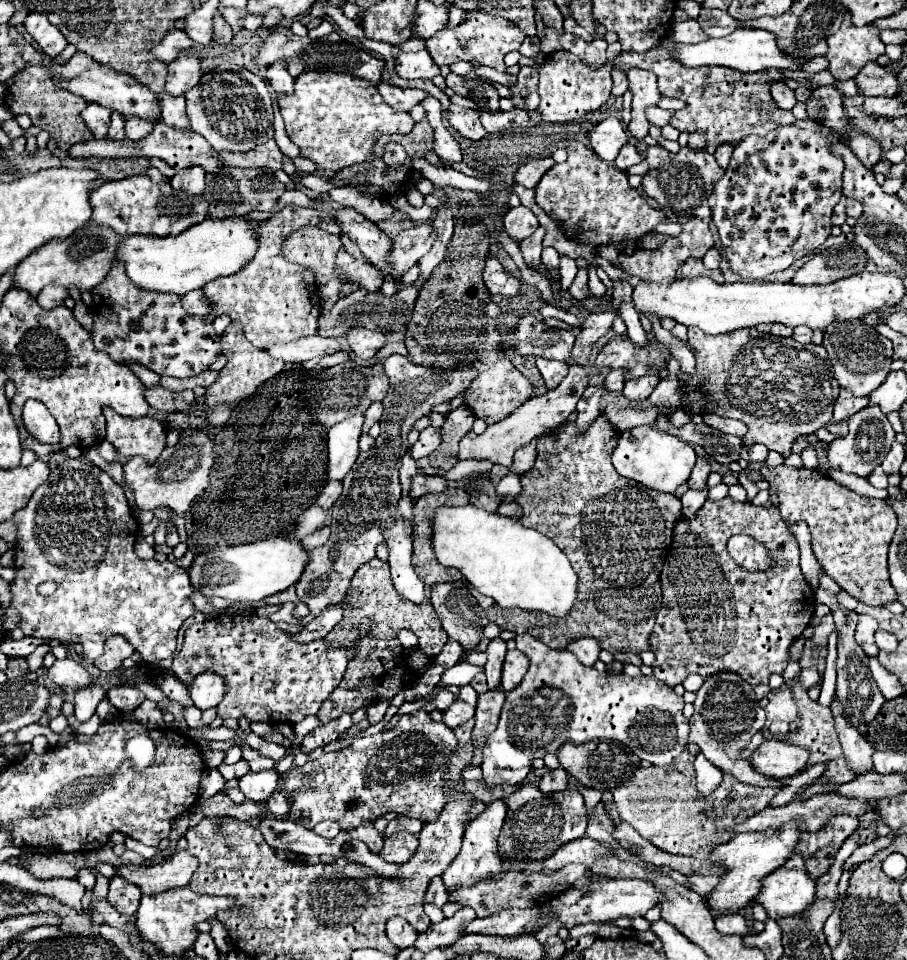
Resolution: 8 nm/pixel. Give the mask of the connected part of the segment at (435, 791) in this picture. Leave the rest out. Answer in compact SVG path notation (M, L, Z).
M416 710L410 714L402 714L398 724L390 730L384 730L382 734L354 738L354 742L344 746L342 750L322 754L320 758L310 760L300 768L290 768L282 776L284 792L290 800L288 818L296 824L304 824L304 828L314 828L322 820L332 820L338 822L342 830L358 828L360 824L372 822L386 812L418 818L424 824L434 822L444 810L448 798L444 774L448 768L446 762L454 756L456 748L458 740L454 730L448 728L444 722L434 722L430 712Z

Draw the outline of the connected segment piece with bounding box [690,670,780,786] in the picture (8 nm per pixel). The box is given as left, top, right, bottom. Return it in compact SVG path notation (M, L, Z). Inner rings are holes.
M716 672L708 676L702 684L702 688L696 692L694 700L694 714L690 718L690 742L696 742L704 756L712 760L722 772L728 772L736 776L740 782L746 784L780 784L780 780L772 780L766 776L760 776L752 770L748 760L740 760L738 752L746 746L746 742L762 730L766 720L764 710L758 704L758 698L754 694L754 688L736 672Z

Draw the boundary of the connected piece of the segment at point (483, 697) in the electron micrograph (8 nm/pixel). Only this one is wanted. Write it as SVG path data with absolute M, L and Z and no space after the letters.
M494 688L494 690L482 692L478 696L476 726L472 732L472 740L474 740L472 764L482 764L482 748L486 744L490 732L494 732L498 726L498 716L500 716L502 704L504 704L504 690L502 688Z

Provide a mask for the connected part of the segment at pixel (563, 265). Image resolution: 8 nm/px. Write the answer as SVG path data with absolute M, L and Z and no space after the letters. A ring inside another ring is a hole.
M562 258L560 260L560 290L566 292L570 288L570 284L574 282L578 272L578 266L572 258Z

